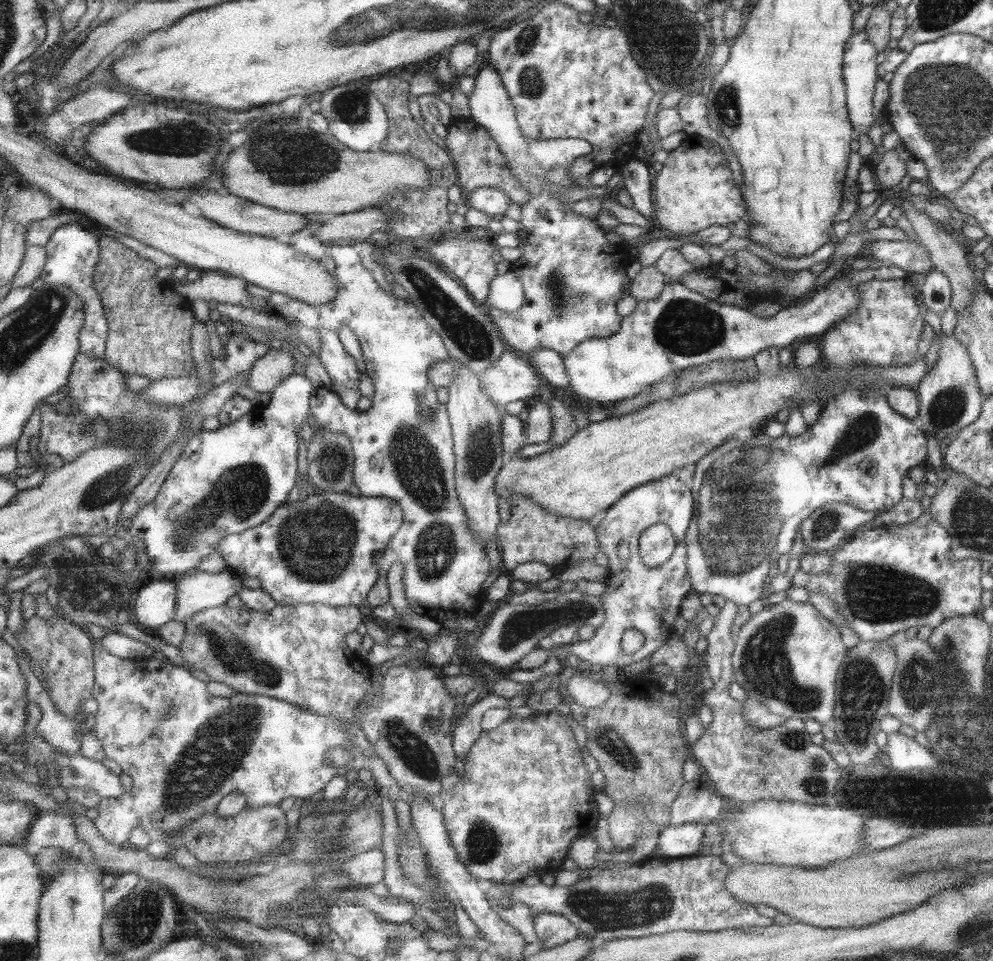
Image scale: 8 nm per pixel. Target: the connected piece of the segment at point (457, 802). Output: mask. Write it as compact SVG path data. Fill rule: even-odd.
M558 712L534 714L526 719L511 716L507 721L499 724L497 728L482 731L477 738L477 743L473 745L473 749L469 752L465 760L465 771L463 778L451 789L440 794L438 804L444 816L445 826L449 830L449 837L453 841L453 846L459 853L459 858L463 860L465 866L471 871L471 874L478 881L486 881L491 883L515 883L521 882L525 876L538 876L555 874L559 871L560 863L564 861L568 854L568 848L576 838L588 836L593 831L599 815L596 813L593 798L594 791L591 787L590 774L585 769L581 753L574 741L571 728L566 718Z

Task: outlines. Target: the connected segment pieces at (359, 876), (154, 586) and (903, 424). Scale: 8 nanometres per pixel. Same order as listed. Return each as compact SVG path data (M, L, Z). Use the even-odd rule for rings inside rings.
M382 849L368 850L347 859L343 867L355 887L376 885L385 876L385 854Z
M176 579L151 580L138 587L134 606L135 621L151 630L159 630L176 618L178 590Z
M847 389L834 394L821 405L821 410L813 424L799 436L783 435L775 440L765 438L761 430L753 432L750 438L739 441L730 437L719 446L713 447L709 454L699 459L695 465L691 482L687 482L693 499L692 527L684 532L684 547L686 550L686 577L690 582L691 592L722 596L725 601L734 602L737 606L747 606L753 600L760 598L761 592L766 590L767 579L778 572L776 559L779 555L787 554L792 547L798 526L816 509L825 503L845 503L862 511L876 514L891 508L901 496L901 480L907 476L907 470L912 466L921 465L926 459L926 439L916 421L897 414L888 404L883 392Z

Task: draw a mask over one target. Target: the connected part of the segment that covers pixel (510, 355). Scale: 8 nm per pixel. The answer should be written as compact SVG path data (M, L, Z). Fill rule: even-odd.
M509 349L499 355L489 368L479 373L479 380L486 397L501 407L507 402L520 399L530 403L542 391L543 386L539 374L527 362L527 358Z

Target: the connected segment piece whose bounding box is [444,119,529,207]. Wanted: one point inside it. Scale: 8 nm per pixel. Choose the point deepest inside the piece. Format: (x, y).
(479, 162)

